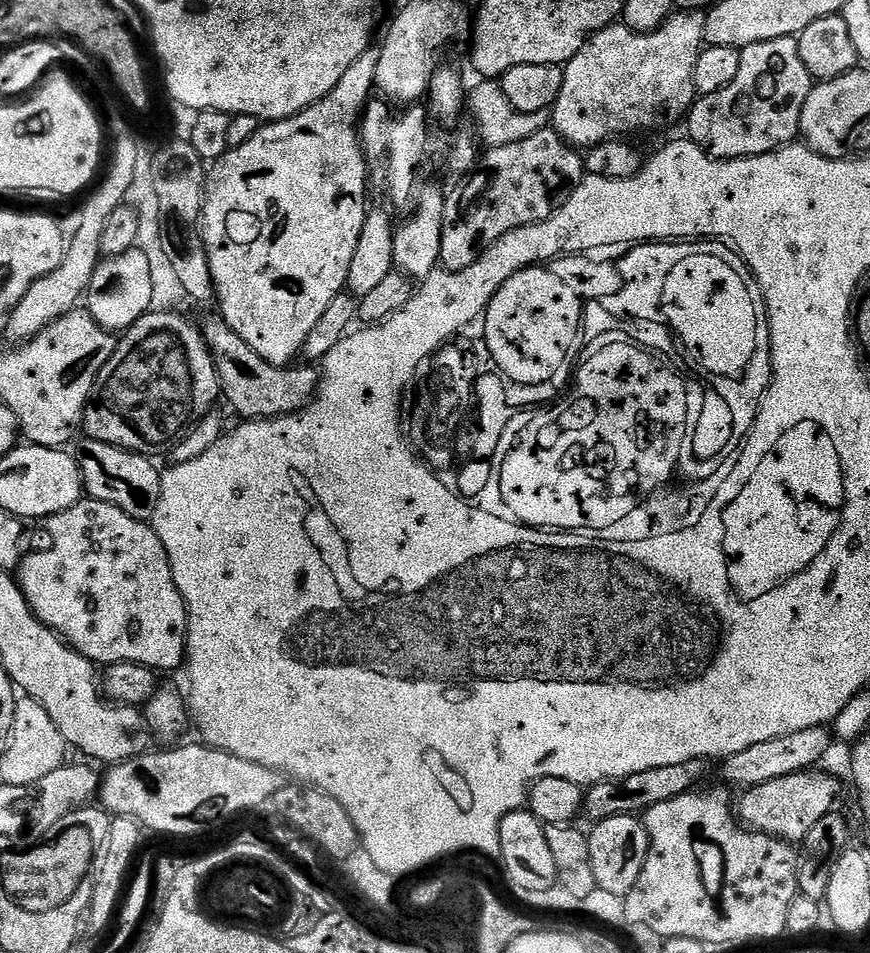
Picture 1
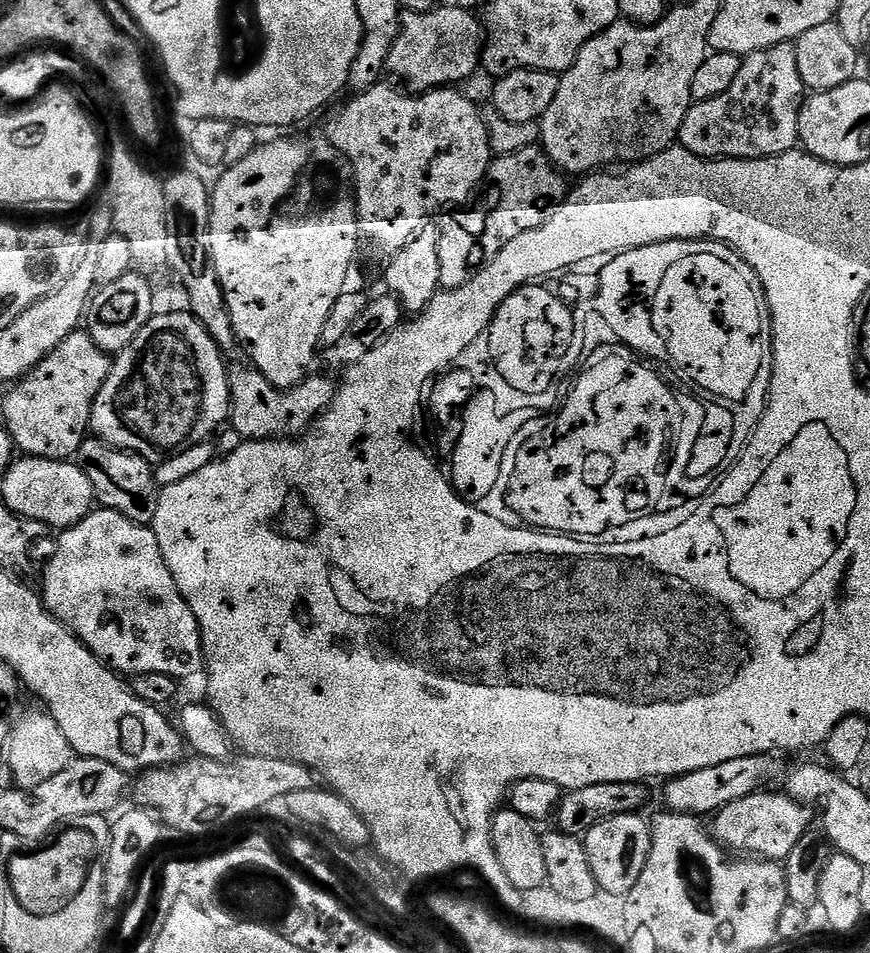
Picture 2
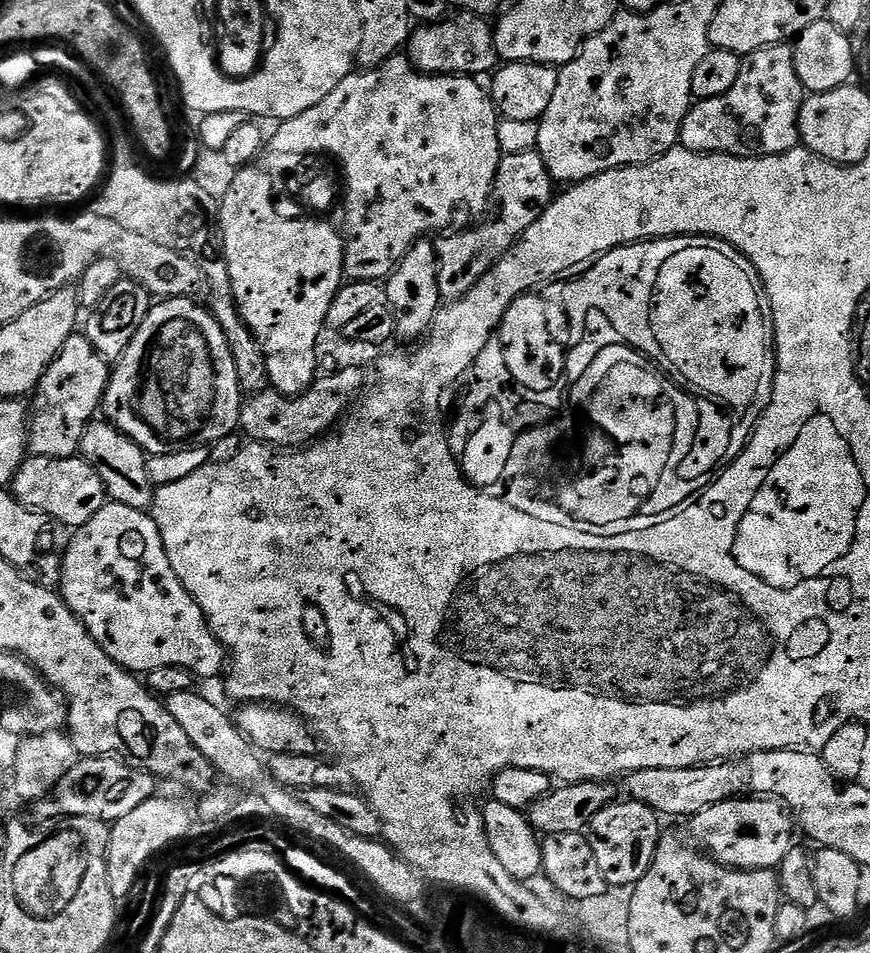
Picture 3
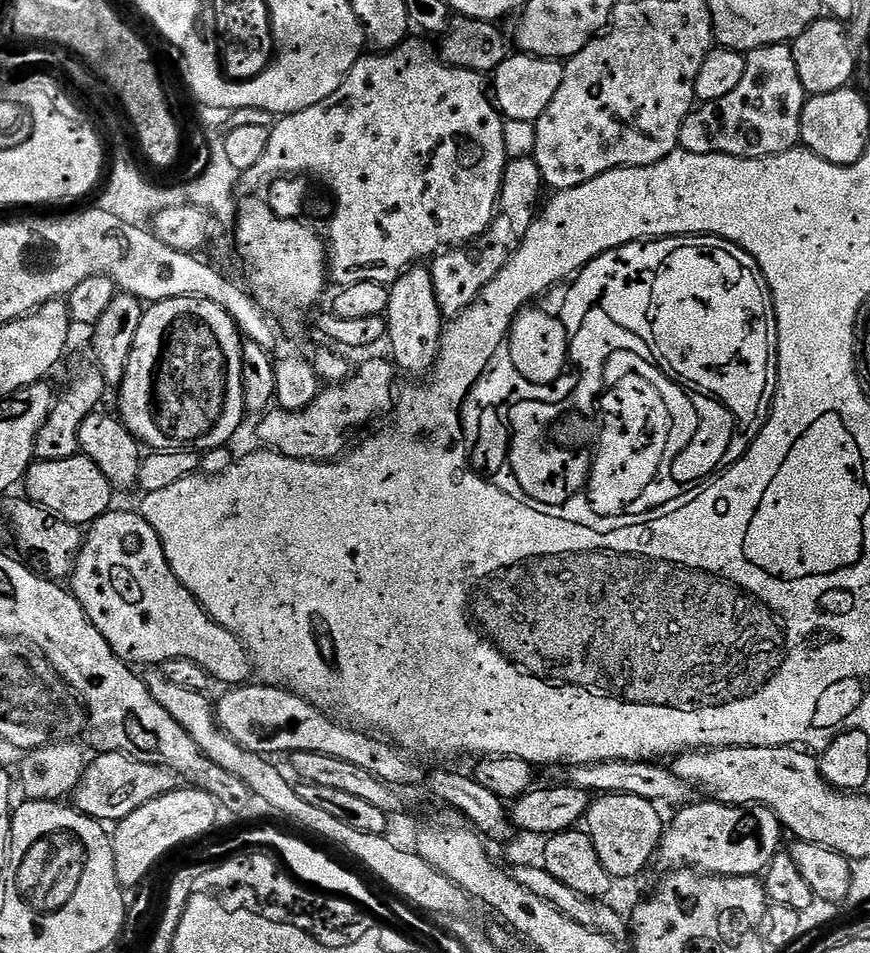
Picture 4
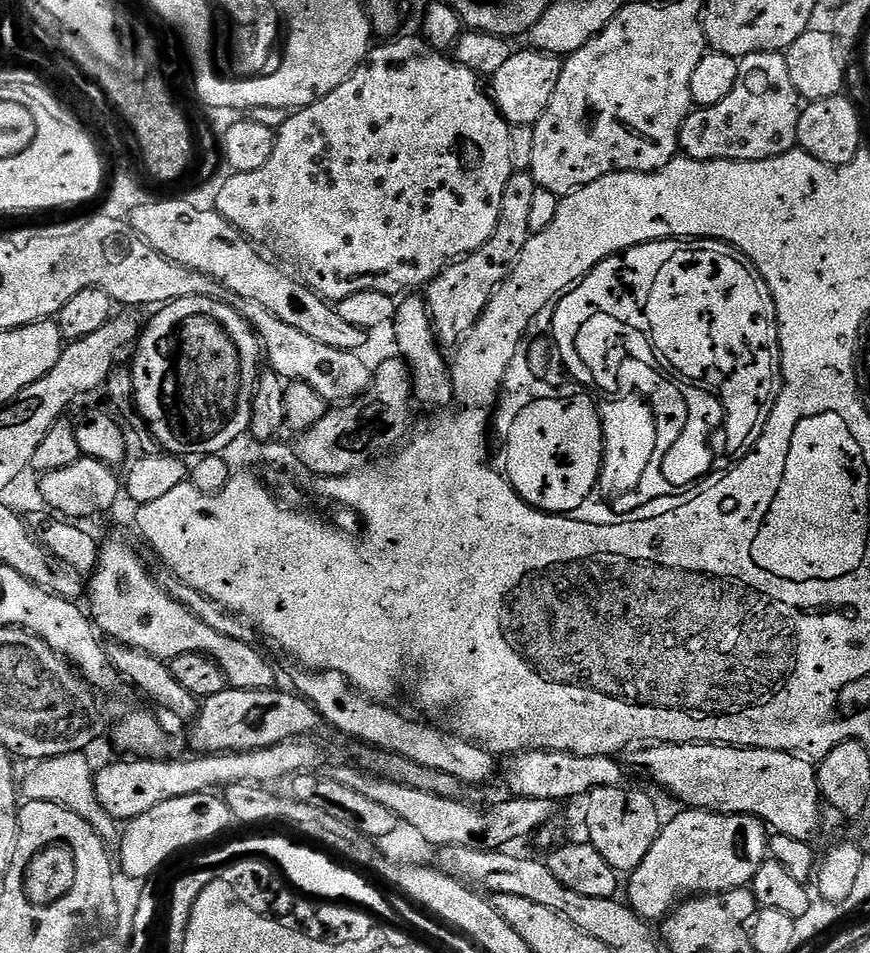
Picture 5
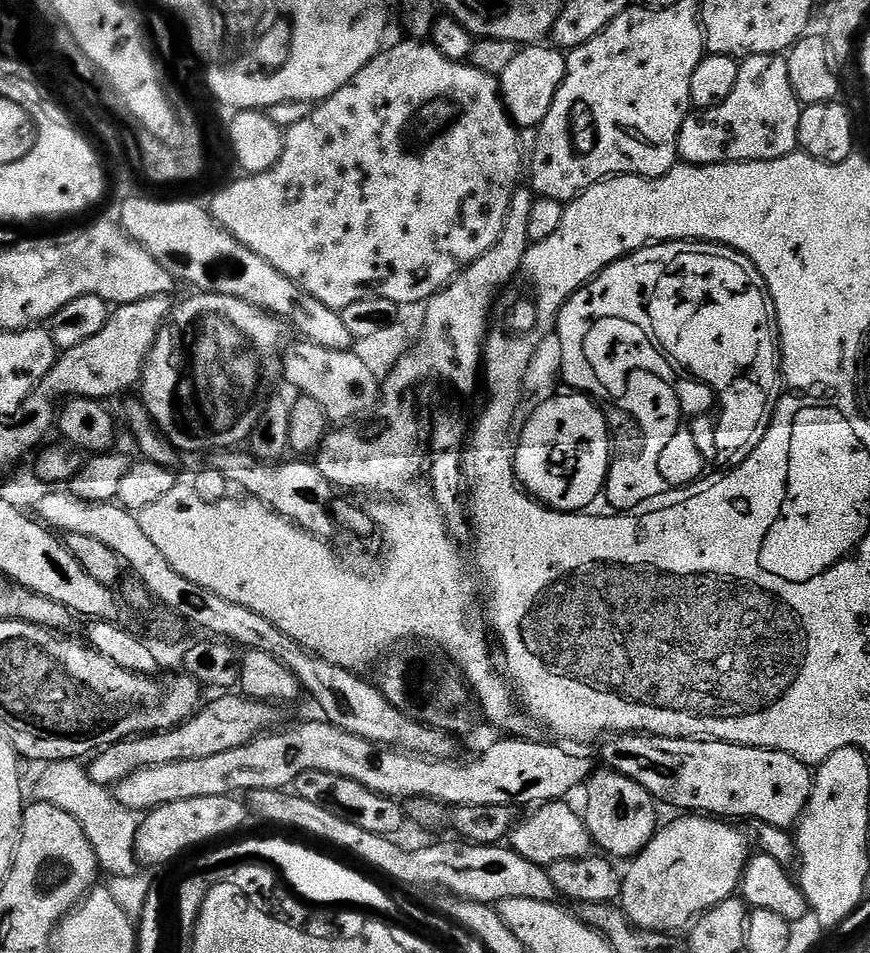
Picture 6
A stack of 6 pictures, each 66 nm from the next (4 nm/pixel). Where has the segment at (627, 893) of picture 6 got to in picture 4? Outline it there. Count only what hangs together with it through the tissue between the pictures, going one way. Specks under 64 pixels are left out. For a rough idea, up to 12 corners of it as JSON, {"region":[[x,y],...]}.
{"region":[[689,802],[667,821],[668,870],[755,876],[781,851],[769,808]]}

